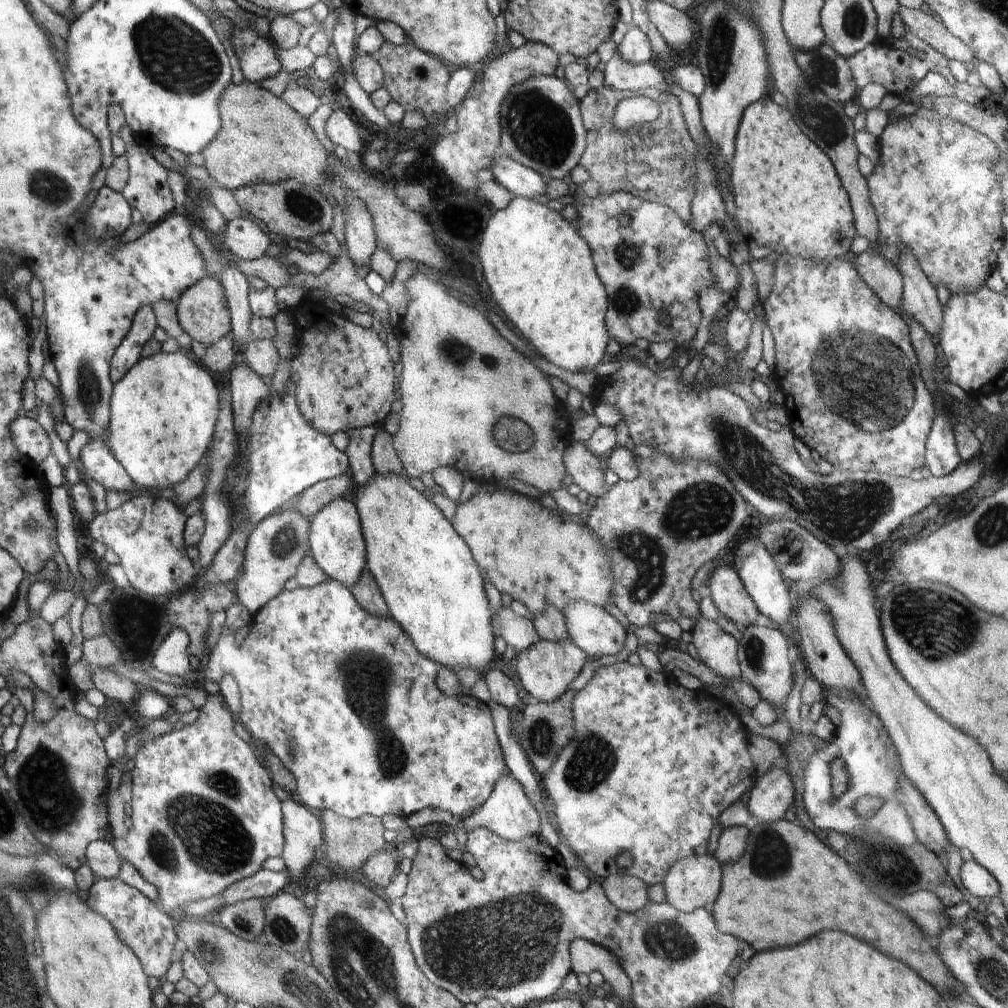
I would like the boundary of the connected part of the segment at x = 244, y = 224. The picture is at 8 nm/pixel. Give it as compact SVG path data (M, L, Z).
M242 215L227 221L223 246L239 259L254 260L265 254L273 237L260 229L252 218Z

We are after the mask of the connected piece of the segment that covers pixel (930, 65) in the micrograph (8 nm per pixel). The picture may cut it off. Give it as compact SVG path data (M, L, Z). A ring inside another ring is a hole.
M908 30L905 32L904 40L907 40L908 44L910 44L909 51L894 50L894 48L886 46L880 38L877 38L876 42L868 45L866 49L856 53L854 57L846 59L853 81L857 86L856 90L860 90L868 83L880 83L885 86L888 93L905 97L910 93L914 93L916 85L928 72L940 73L954 86L958 83L950 73L950 67L948 67L950 60L947 55L940 54L940 51L937 51L935 47L931 47Z

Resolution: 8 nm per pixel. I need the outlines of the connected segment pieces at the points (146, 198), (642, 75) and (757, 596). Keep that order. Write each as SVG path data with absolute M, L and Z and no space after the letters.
M136 140L127 147L125 155L128 162L129 177L121 193L131 208L140 212L144 222L150 225L159 223L168 212L174 210L174 200L172 200L172 192L170 192L170 186L168 186L168 172L166 172L164 166L160 166L148 154L146 148L136 144Z
M615 49L614 55L605 64L604 82L607 87L616 90L637 91L646 87L654 87L668 92L668 82L662 71L655 66L655 61L640 65L627 63Z
M750 537L740 542L732 562L760 612L764 613L764 616L768 616L770 620L784 624L786 620L790 620L790 614L794 614L792 610L793 600L791 594L788 594L784 582L782 582L782 576L778 572L779 567L774 564L774 561L772 556L768 554L767 548L756 537Z

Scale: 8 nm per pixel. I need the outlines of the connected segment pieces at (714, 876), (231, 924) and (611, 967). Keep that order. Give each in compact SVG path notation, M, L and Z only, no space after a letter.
M699 856L685 858L672 866L661 883L664 885L667 902L679 911L691 913L696 909L713 910L713 906L720 897L724 870L715 856Z
M246 899L221 910L220 924L241 939L252 942L262 934L264 926L262 900Z
M575 938L570 942L570 957L571 970L576 974L589 975L597 970L602 973L605 982L609 982L614 988L613 998L630 1000L631 980L613 952L589 940Z

